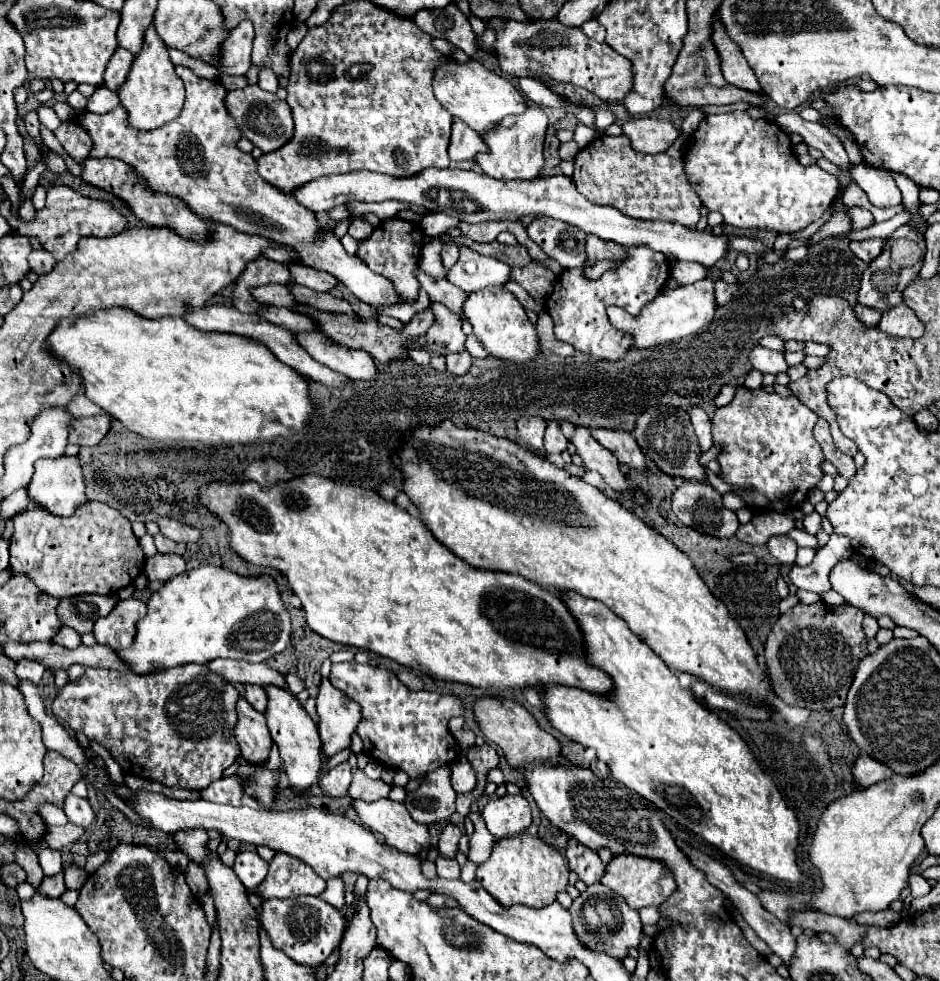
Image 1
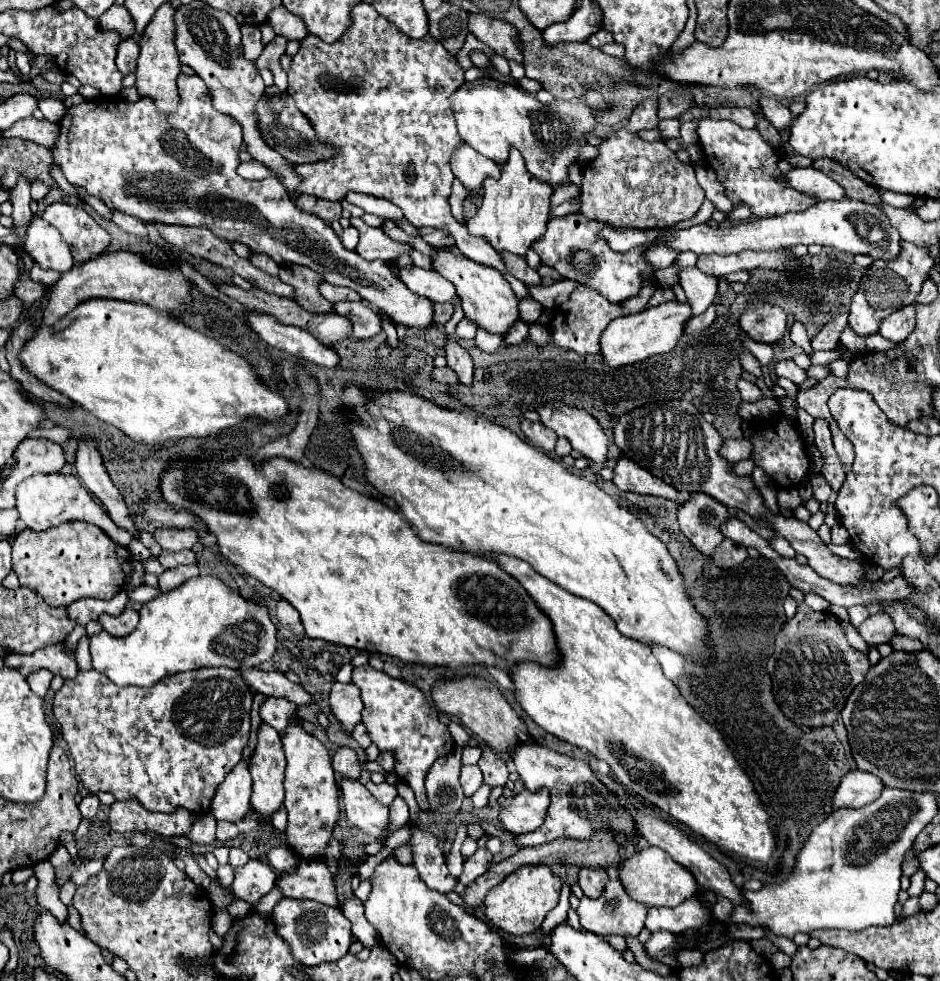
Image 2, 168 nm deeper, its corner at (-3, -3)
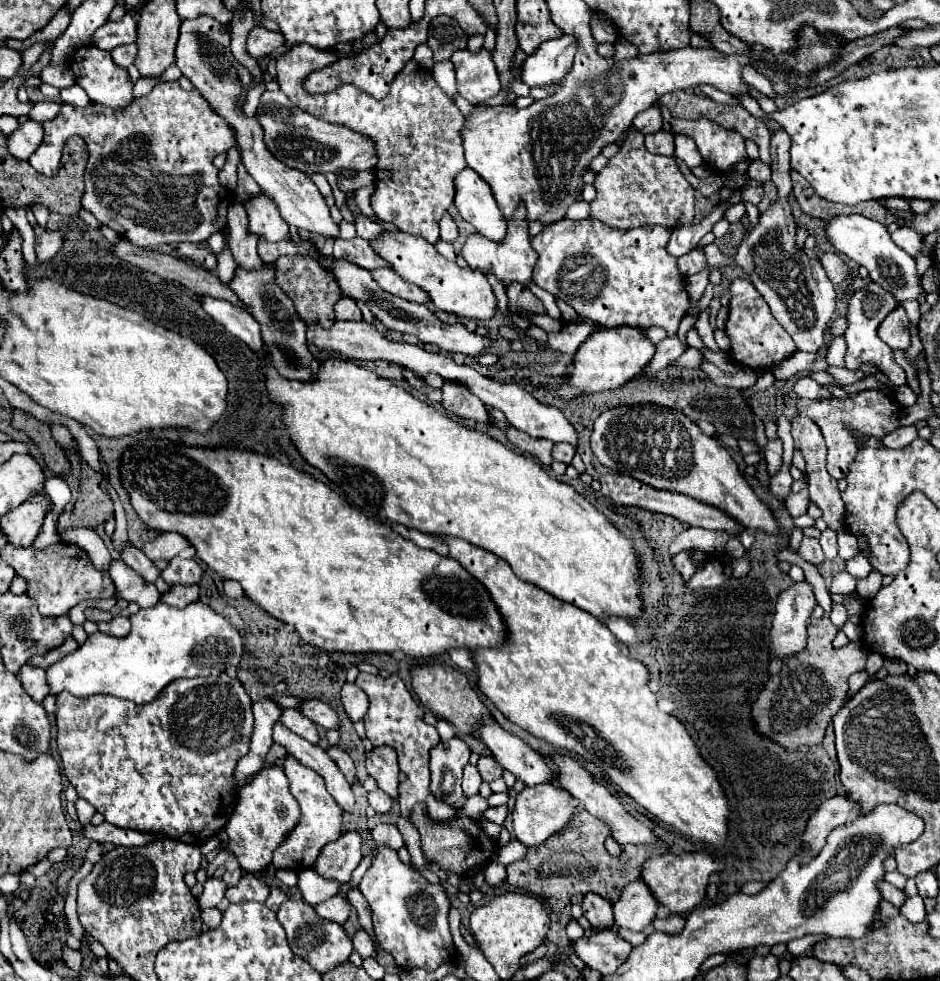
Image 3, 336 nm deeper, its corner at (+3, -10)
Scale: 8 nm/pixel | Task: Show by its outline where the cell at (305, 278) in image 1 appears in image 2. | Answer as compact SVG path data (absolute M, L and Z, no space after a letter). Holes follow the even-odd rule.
M321 282L319 284L319 292L323 294L323 298L331 300L331 304L341 302L341 300L359 300L359 296L355 294L355 290L343 288L343 286L331 286L329 282Z

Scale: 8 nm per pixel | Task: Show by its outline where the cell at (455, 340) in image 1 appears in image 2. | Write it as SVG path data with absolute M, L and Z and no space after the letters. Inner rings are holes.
M445 338L445 358L447 358L447 366L459 374L459 382L471 384L473 360L469 352L463 346L459 346L455 340Z

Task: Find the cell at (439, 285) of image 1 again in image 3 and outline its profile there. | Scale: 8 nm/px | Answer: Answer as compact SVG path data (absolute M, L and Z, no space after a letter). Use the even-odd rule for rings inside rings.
M387 267L373 269L371 275L379 283L379 287L383 291L391 293L391 295L397 295L397 297L407 299L407 301L413 301L413 303L429 303L429 295L421 287L399 279L399 275L393 275L393 271L387 269Z

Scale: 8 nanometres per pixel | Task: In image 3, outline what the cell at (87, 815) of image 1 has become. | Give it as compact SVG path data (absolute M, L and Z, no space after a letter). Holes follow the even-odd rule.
M77 799L77 801L75 801L75 807L77 807L77 817L79 817L79 823L81 823L81 825L89 823L89 821L91 821L91 817L93 817L93 813L95 813L93 805L91 805L91 803L87 803L85 799Z

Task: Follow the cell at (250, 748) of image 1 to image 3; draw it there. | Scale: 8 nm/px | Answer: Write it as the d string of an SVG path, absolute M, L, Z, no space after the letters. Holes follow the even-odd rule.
M267 767L257 773L251 785L243 787L239 791L237 807L225 827L225 833L229 837L227 849L237 857L241 869L249 873L259 873L271 863L273 851L285 841L285 835L293 831L293 827L299 823L299 803L289 791L289 781L285 773L279 767Z

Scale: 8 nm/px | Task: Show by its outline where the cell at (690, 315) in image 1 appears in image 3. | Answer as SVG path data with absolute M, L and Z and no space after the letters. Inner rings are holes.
M617 327L617 329L595 331L577 349L573 357L573 369L567 375L567 381L557 389L557 397L563 401L571 401L579 395L617 389L629 379L633 379L635 375L639 375L643 367L651 361L653 353L655 353L655 345L641 333L641 329Z

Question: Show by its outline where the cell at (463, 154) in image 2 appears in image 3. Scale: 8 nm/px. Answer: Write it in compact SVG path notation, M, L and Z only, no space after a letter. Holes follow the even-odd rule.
M465 167L455 179L455 205L465 221L469 221L479 235L501 243L507 235L507 223L497 209L491 187L475 175L473 169Z

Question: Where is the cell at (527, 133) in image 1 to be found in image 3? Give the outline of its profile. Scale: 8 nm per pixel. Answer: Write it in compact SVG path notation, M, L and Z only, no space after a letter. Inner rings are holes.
M523 205L517 209L517 213L513 215L513 219L507 221L507 225L509 225L509 233L507 233L505 241L493 243L493 241L489 241L489 239L481 237L479 233L475 233L475 235L471 235L471 237L465 241L465 245L463 245L463 249L461 249L461 255L463 255L463 259L467 261L467 265L469 265L471 269L481 271L483 275L493 273L505 287L511 285L513 281L517 281L517 283L521 283L521 285L527 287L529 281L531 281L531 271L533 271L535 263L537 263L537 253L533 251L531 241L529 241L527 223L525 223L525 207L523 207Z

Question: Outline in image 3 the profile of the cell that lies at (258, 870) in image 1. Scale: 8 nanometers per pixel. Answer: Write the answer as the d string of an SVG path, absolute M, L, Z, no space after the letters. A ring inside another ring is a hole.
M247 873L241 877L241 881L235 887L227 889L225 897L231 903L247 903L247 901L265 903L265 899L269 897L269 887L265 883L261 883L255 875Z

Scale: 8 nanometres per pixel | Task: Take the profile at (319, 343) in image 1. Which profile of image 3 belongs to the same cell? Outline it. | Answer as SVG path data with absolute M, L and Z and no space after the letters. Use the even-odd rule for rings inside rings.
M209 295L199 297L199 301L201 301L201 307L217 323L221 323L231 335L235 335L237 339L247 343L255 353L263 351L259 323L255 321L255 317L249 311L245 311L241 307L233 307L229 301L223 301L223 299L211 299Z

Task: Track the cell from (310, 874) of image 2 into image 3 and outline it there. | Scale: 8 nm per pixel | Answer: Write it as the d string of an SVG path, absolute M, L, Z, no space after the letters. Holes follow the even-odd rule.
M335 895L335 897L327 899L327 901L323 901L321 905L317 905L315 911L323 919L329 919L329 921L335 921L335 923L343 925L349 919L349 915L351 915L351 905L343 897Z

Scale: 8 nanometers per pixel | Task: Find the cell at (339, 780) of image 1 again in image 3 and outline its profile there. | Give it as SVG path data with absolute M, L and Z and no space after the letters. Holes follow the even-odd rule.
M329 747L327 753L329 753L329 757L337 763L337 767L339 767L341 773L345 775L345 779L347 779L349 783L353 783L353 779L355 779L355 765L353 765L353 759L351 759L341 747Z

